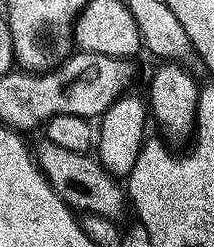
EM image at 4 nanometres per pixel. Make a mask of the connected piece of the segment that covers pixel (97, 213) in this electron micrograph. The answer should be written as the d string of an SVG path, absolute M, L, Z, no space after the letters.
M44 139L35 145L35 160L42 173L51 183L51 187L67 203L69 208L78 214L90 213L93 217L121 217L127 213L127 193L122 182L101 166L96 156L79 151L67 151L67 147L59 147L59 143L51 143Z

